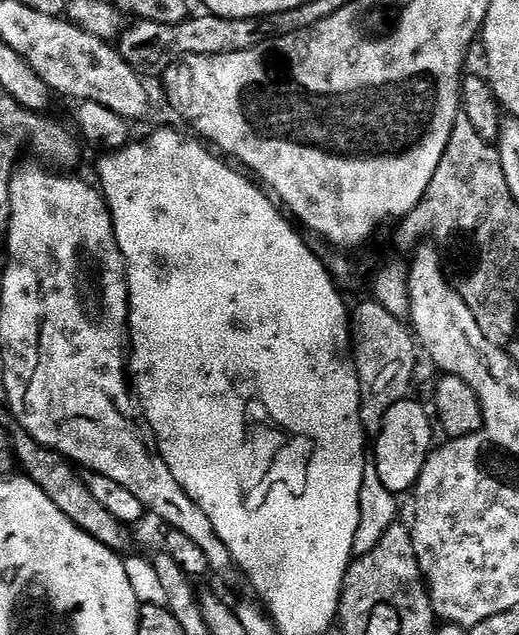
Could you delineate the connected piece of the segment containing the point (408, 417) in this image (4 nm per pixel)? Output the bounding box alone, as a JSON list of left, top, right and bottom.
[371,399,435,495]

